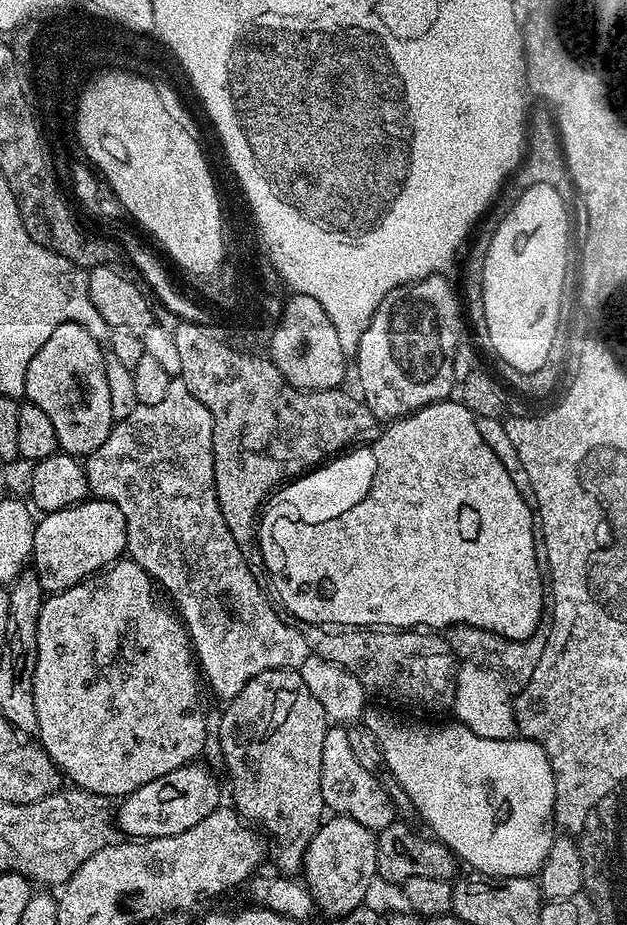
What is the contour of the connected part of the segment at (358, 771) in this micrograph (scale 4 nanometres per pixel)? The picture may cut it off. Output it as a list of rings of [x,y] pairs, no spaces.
[[[329,727],[326,742],[322,742],[322,798],[325,809],[349,816],[354,822],[373,830],[390,826],[398,813],[388,796],[387,787],[383,783],[380,785],[380,779],[377,773],[366,770],[366,766],[354,758],[347,727]]]

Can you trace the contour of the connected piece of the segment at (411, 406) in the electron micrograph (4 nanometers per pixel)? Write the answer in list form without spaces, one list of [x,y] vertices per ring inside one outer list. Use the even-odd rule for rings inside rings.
[[[444,274],[427,276],[415,280],[412,284],[404,284],[387,292],[382,302],[368,319],[366,330],[356,344],[356,376],[360,379],[359,395],[364,405],[374,414],[378,422],[391,422],[417,412],[428,404],[437,404],[439,400],[447,400],[453,395],[452,387],[457,387],[454,378],[454,354],[456,347],[462,342],[460,336],[460,316],[462,320],[462,300],[452,289],[449,277]]]

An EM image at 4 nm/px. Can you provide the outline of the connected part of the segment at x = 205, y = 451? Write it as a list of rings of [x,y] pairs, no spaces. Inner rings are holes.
[[[173,378],[162,402],[154,402],[154,406],[137,404],[125,420],[115,421],[106,442],[102,442],[83,465],[91,495],[114,502],[114,506],[122,510],[122,518],[126,518],[127,555],[142,566],[153,581],[161,583],[180,607],[178,614],[194,647],[203,679],[204,676],[208,679],[213,694],[221,702],[233,700],[250,678],[258,678],[258,674],[266,670],[298,670],[302,662],[306,662],[310,655],[306,638],[302,638],[295,623],[272,609],[267,594],[260,589],[248,565],[249,557],[238,550],[238,542],[234,542],[234,534],[230,534],[222,518],[214,482],[210,410],[186,390],[186,382]]]

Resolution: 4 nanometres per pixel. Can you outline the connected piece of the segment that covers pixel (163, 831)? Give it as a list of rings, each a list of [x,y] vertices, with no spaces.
[[[197,763],[185,764],[178,770],[170,770],[170,774],[162,774],[162,778],[154,778],[154,782],[146,782],[146,786],[138,786],[129,796],[119,801],[120,809],[114,812],[114,823],[121,833],[128,838],[158,838],[173,836],[182,830],[188,830],[206,814],[221,807],[220,784],[204,768]]]

